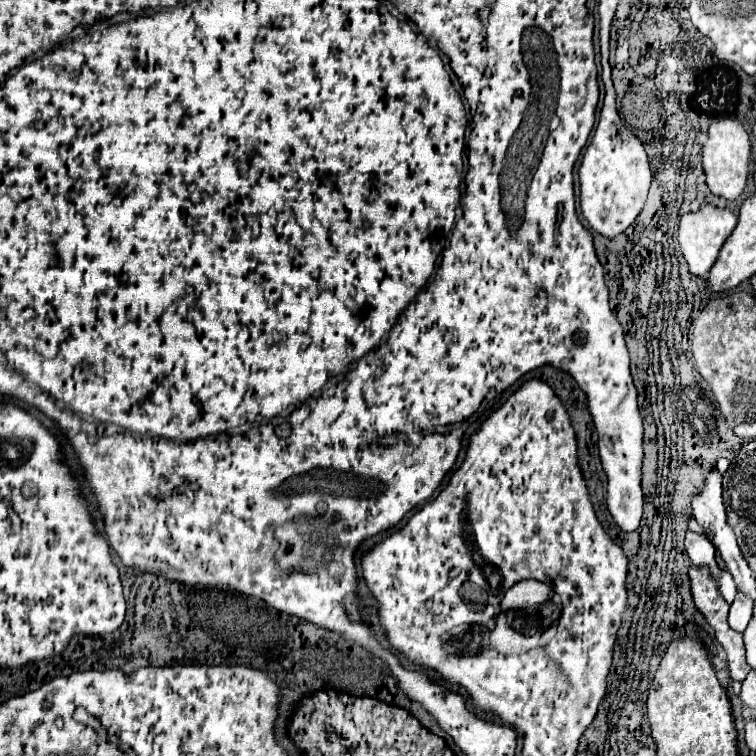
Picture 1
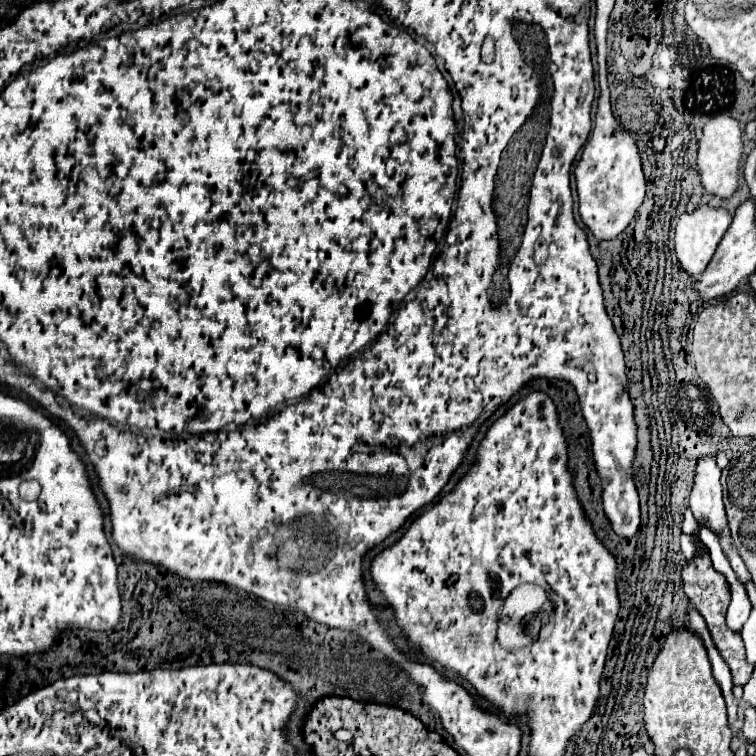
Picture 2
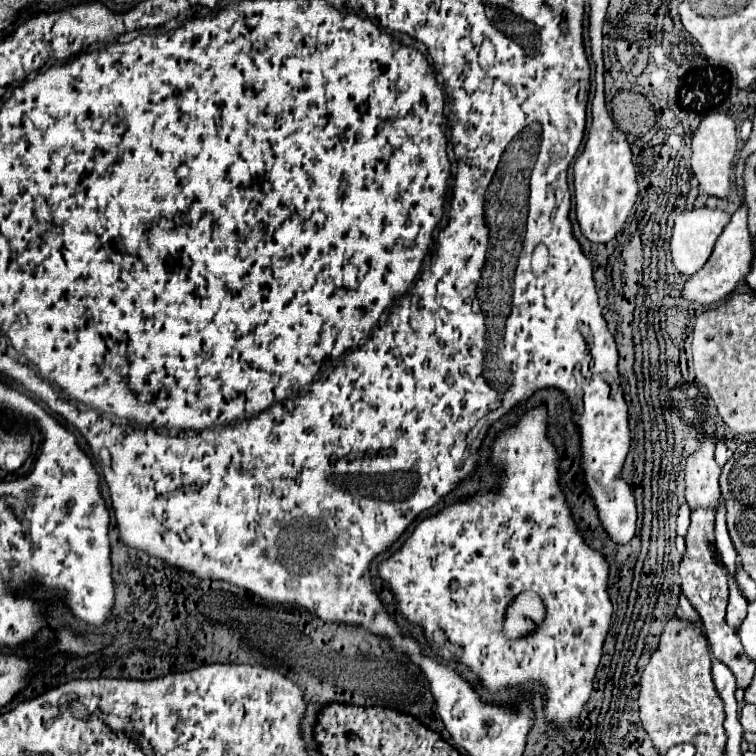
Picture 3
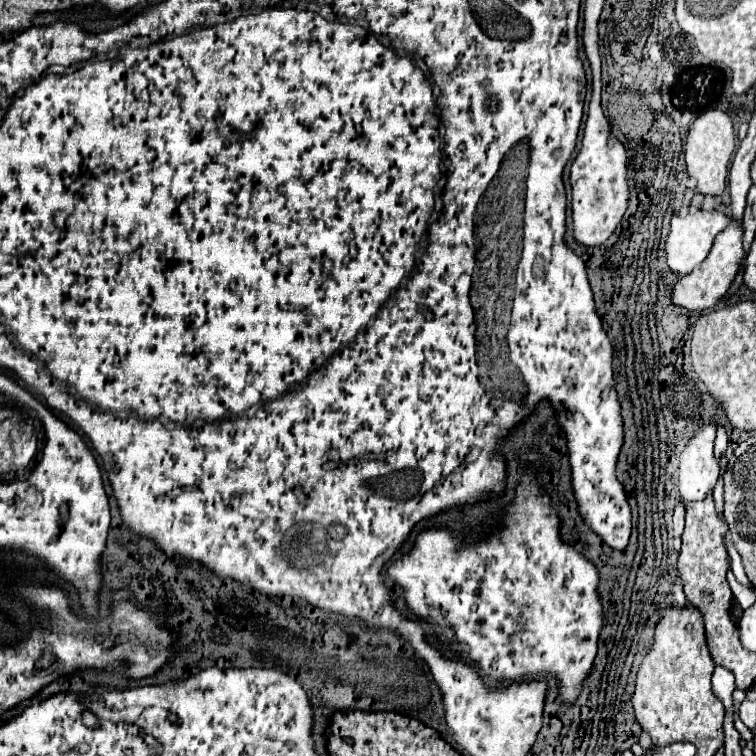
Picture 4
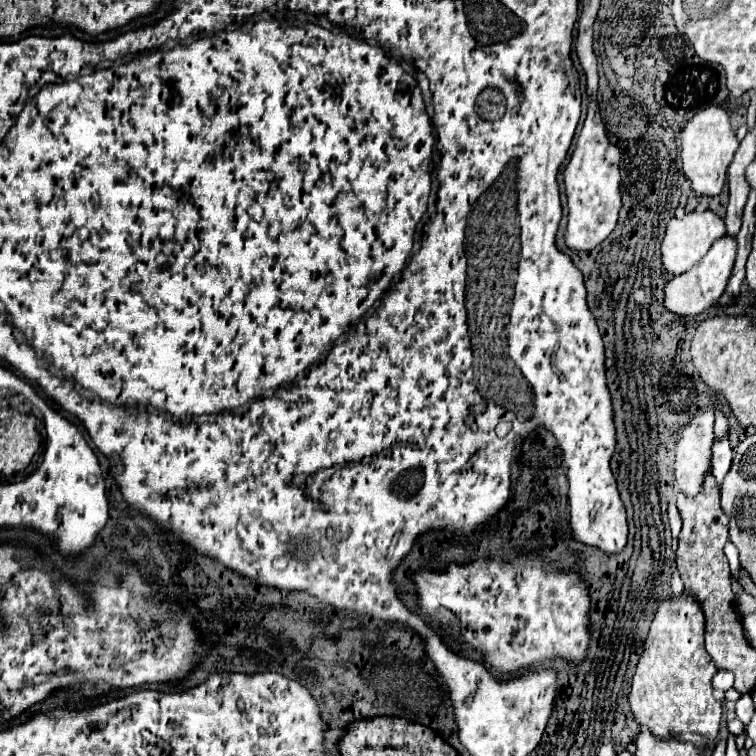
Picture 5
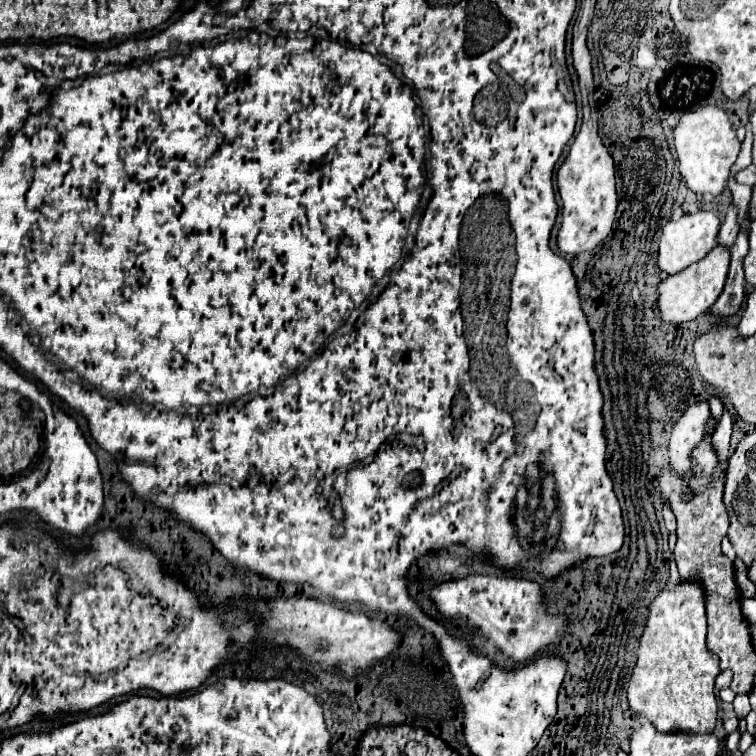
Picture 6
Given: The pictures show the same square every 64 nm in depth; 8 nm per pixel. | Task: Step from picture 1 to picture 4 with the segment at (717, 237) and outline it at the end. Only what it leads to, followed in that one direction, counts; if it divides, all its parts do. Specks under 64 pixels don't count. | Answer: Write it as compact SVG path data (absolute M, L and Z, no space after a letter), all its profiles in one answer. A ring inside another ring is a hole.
M696 210L688 216L672 216L670 236L666 240L666 258L670 270L674 270L678 276L688 276L698 264L702 264L712 248L712 242L716 234L720 234L730 224L730 218L718 210Z

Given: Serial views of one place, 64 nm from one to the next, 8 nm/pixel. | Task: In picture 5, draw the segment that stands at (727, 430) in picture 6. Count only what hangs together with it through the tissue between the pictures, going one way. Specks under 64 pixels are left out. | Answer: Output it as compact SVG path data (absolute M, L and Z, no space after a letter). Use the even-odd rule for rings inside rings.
M728 438L724 440L714 440L714 446L712 446L712 474L716 476L716 484L721 487L721 484L730 468L730 462L732 462L732 448L728 444Z

